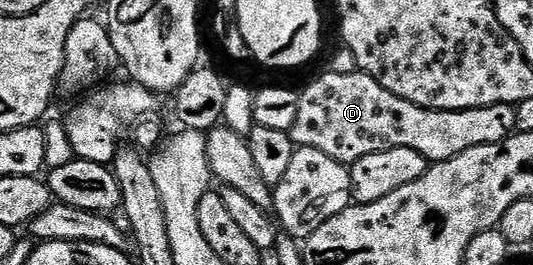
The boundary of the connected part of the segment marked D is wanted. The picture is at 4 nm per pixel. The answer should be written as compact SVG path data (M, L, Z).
M364 71L324 74L300 93L299 112L290 134L294 145L319 148L348 166L371 152L395 147L415 148L430 164L446 162L467 152L467 148L499 144L513 137L517 128L512 106L495 104L470 110L428 110L388 92Z

